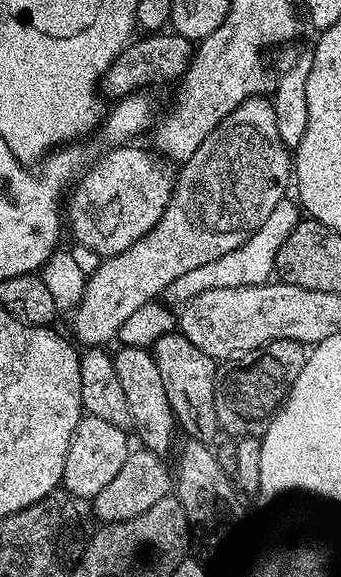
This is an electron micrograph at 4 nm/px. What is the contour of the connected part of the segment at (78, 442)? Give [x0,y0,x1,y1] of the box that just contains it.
[63,414,130,500]

